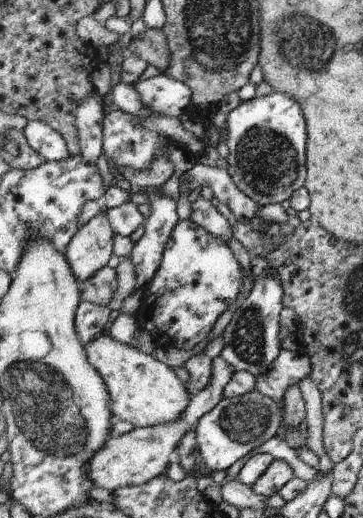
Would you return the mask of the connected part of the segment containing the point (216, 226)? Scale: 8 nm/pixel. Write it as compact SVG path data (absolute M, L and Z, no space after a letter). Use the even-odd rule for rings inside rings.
M199 196L191 205L193 212L190 220L200 224L205 231L209 231L216 237L221 237L225 242L231 239L233 231L227 219L223 217L225 211L217 211L215 201L207 200L205 197Z

